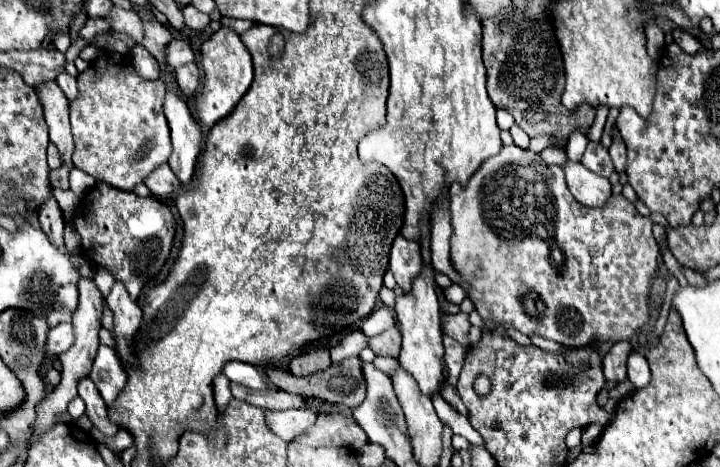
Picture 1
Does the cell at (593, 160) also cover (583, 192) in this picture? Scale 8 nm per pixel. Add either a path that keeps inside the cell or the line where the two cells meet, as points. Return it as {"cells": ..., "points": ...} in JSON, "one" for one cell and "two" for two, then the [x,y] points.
{"cells":"two","points":[[581,163],[584,166],[586,166],[588,170],[594,172],[594,174],[598,174],[598,176],[603,176],[604,178],[609,178]]}

